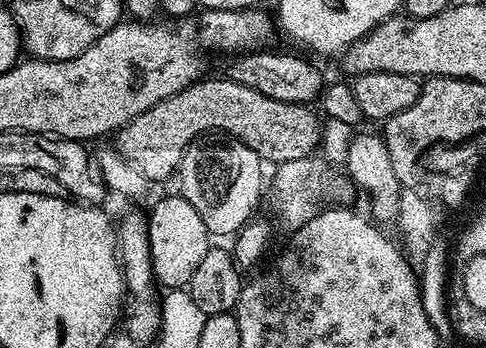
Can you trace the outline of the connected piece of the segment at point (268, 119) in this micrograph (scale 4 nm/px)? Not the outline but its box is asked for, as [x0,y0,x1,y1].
[115,77,321,181]

